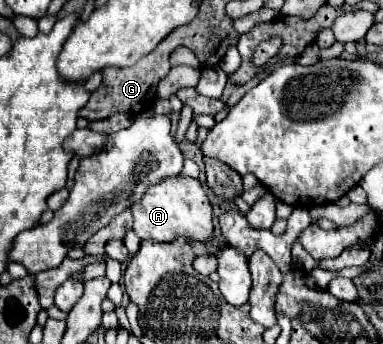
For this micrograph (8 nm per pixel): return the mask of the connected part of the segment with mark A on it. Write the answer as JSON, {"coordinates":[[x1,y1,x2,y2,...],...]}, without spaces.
{"coordinates":[[169,177,159,185,151,185,143,199,131,209,135,223,133,231,139,239,155,239,159,243,173,241,175,237,187,237,191,241,209,245,213,239,213,213,211,203,197,179]]}

